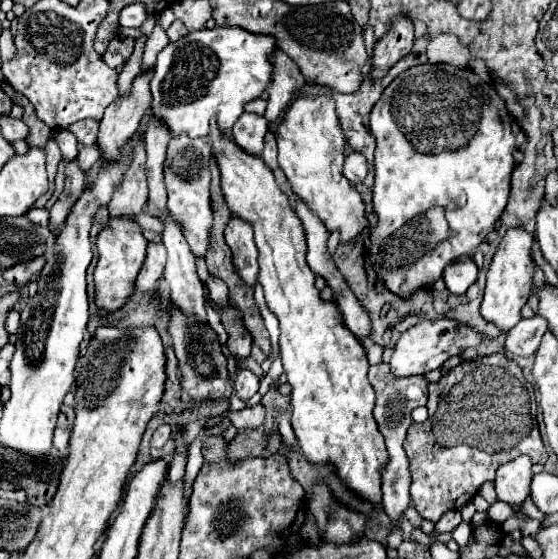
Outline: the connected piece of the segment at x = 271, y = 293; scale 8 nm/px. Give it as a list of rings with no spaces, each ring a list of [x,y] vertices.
[[[211,120],[211,132],[207,134],[207,144],[211,144],[213,158],[221,172],[221,190],[231,214],[247,220],[255,230],[255,244],[259,248],[259,284],[263,286],[265,300],[269,310],[279,318],[281,328],[281,358],[287,372],[287,382],[291,384],[291,424],[299,440],[301,452],[311,462],[331,462],[337,466],[337,474],[343,482],[357,492],[361,498],[367,498],[375,504],[381,502],[381,474],[379,468],[387,462],[387,450],[383,436],[373,418],[375,392],[367,380],[369,360],[361,342],[347,330],[341,320],[339,308],[335,302],[321,298],[315,288],[315,274],[305,262],[305,232],[301,220],[293,210],[289,210],[289,198],[279,190],[271,168],[263,160],[255,158],[249,152],[243,152],[231,138],[223,138],[223,130],[215,128]]]

